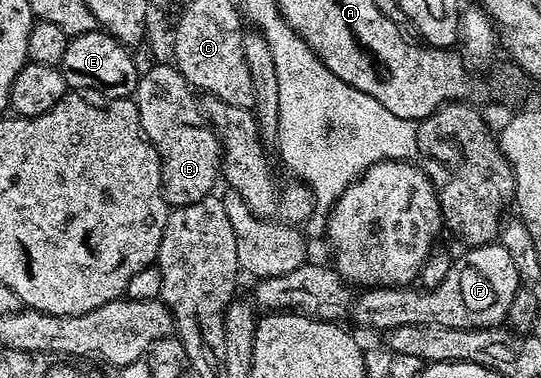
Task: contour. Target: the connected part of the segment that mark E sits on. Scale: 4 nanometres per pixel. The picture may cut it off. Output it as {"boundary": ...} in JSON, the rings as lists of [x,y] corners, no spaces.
{"boundary":[[[102,30],[82,32],[79,36],[70,37],[61,65],[68,89],[86,90],[88,93],[104,92],[107,98],[134,97],[135,87],[139,85],[141,68],[135,65],[131,52],[132,49],[128,45]]]}

